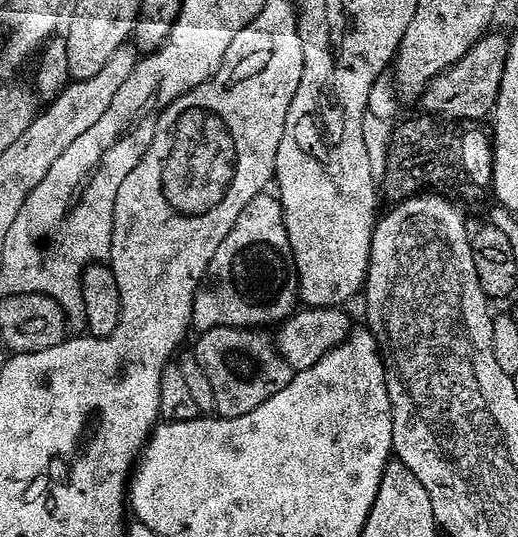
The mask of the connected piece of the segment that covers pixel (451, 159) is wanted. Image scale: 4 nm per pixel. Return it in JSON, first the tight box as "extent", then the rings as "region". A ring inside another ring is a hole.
{"extent":[385,117,491,201],"region":[[[423,117],[427,119],[407,119],[400,127],[396,126],[391,132],[391,144],[388,146],[387,158],[385,160],[385,167],[387,167],[387,187],[396,196],[396,200],[402,201],[404,199],[410,199],[412,195],[422,192],[424,189],[430,189],[435,193],[447,193],[450,192],[450,187],[456,187],[465,198],[471,199],[474,195],[479,195],[490,184],[491,181],[491,136],[486,130],[483,131],[478,122],[475,121],[436,121],[431,117]]]}

